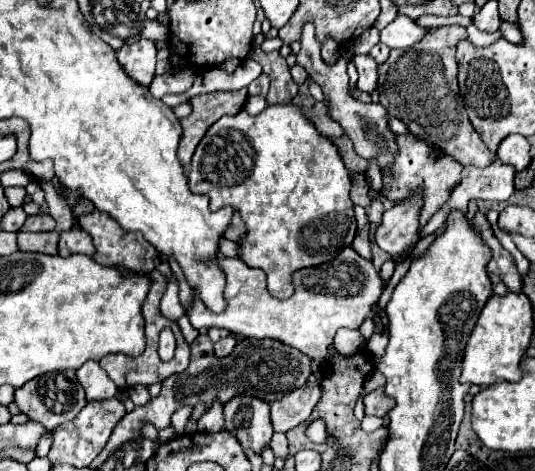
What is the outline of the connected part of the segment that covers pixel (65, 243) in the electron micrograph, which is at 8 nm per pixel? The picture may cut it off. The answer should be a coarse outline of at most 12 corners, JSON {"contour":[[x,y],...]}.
{"contour":[[74,225],[60,233],[62,257],[94,255],[92,237]]}

